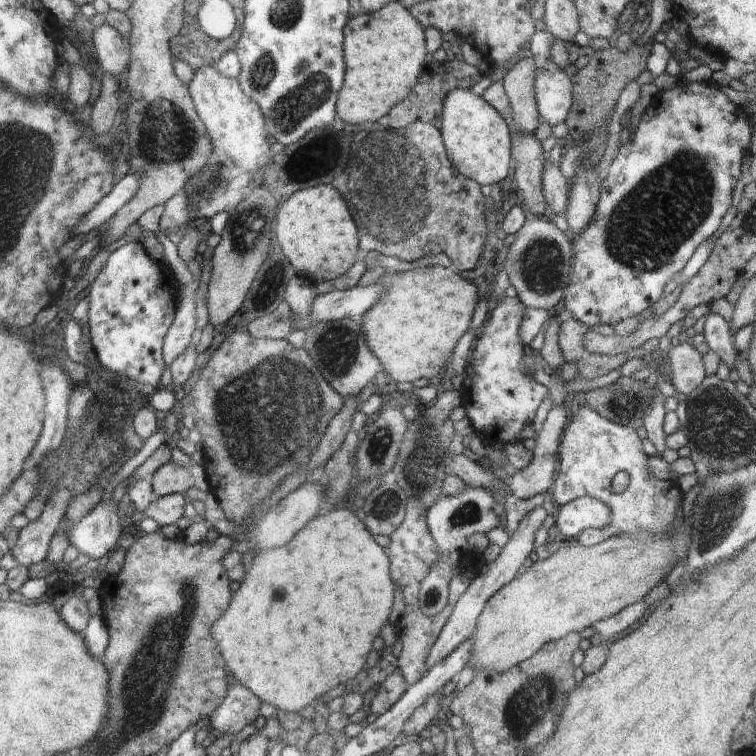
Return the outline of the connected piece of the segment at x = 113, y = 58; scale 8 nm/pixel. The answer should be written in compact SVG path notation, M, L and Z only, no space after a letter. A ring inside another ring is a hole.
M106 22L94 29L93 40L99 73L112 74L122 80L130 62L129 40Z

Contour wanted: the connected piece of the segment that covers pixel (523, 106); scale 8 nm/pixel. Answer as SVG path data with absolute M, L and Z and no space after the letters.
M528 55L513 65L502 80L512 108L511 127L517 132L534 135L542 122L535 98L534 60Z

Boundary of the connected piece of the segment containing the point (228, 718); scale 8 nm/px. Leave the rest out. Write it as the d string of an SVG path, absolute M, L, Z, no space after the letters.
M232 679L228 694L226 694L220 706L210 716L211 727L216 728L216 730L223 730L226 734L235 735L248 724L261 722L261 718L258 715L260 706L261 700L251 690Z

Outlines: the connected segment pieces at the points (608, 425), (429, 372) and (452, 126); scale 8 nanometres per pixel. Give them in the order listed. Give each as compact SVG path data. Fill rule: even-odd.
M586 404L576 410L570 426L564 429L558 457L559 466L548 494L550 505L557 507L587 496L602 500L612 512L612 522L608 528L585 529L577 536L580 544L594 546L610 540L612 536L631 532L648 532L654 538L660 538L663 531L674 526L677 512L683 509L685 494L671 480L656 478L650 472L649 456L644 452L636 429L606 420L597 409ZM620 471L628 472L630 483L623 492L614 492L612 478Z
M424 266L404 272L390 270L391 273L383 282L386 294L367 310L361 318L361 325L365 331L370 352L381 360L385 374L390 376L390 382L399 383L403 387L410 386L418 378L434 381L436 374L448 366L452 360L454 346L464 336L470 326L474 306L478 300L478 290L473 281L460 278L450 267Z
M471 89L451 90L444 99L441 136L449 160L462 176L478 184L496 184L510 172L510 158L513 157L513 136L510 136L505 118L484 97L474 94Z

